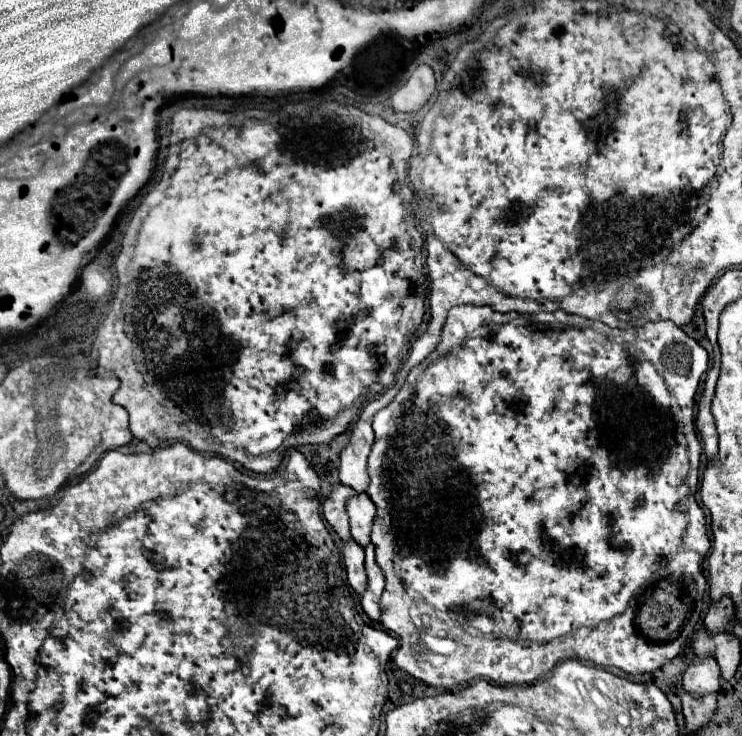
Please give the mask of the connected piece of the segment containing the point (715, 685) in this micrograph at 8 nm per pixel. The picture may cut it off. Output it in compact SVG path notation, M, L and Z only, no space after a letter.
M694 657L694 663L684 673L682 685L686 691L692 691L692 695L708 695L720 691L720 669L714 657L700 659Z

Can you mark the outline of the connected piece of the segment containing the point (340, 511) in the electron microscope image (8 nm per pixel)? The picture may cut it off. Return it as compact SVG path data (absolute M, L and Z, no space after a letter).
M338 485L334 487L334 491L330 493L330 497L324 501L322 505L322 515L326 519L326 523L338 533L338 537L342 541L350 539L350 531L348 531L348 513L346 513L346 503L348 503L348 495L352 495L352 489Z

